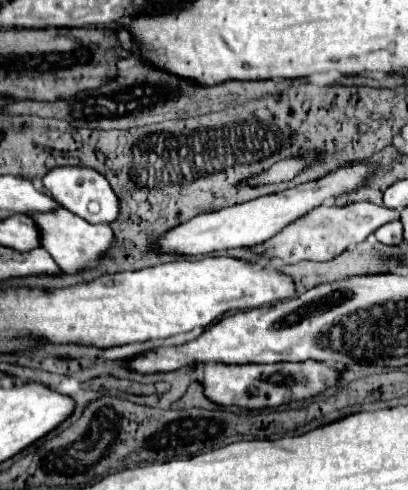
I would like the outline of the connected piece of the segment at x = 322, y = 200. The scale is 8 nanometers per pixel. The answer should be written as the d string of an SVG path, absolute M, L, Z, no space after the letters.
M364 164L342 166L340 170L328 174L326 178L320 178L320 180L314 180L308 184L300 184L300 186L284 190L284 192L260 196L256 200L250 200L250 202L244 202L238 206L230 206L230 208L224 208L218 212L200 214L200 216L172 228L172 232L164 232L164 236L158 236L154 248L156 248L156 252L164 252L164 254L204 256L210 252L222 252L222 250L230 250L230 248L244 248L244 246L260 244L260 242L268 240L270 236L274 236L276 232L280 232L292 220L310 212L312 208L332 202L328 198L336 198L342 192L356 190L358 186L364 184L364 180L368 176L370 176L370 168Z

